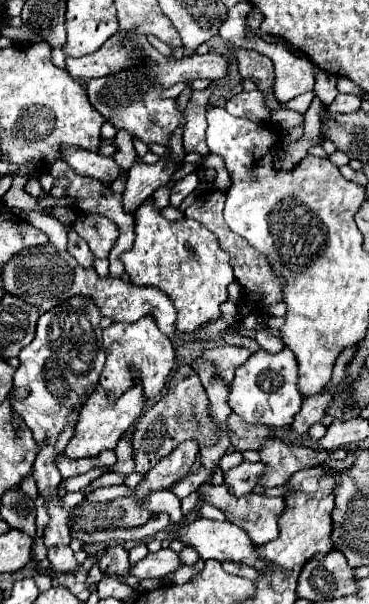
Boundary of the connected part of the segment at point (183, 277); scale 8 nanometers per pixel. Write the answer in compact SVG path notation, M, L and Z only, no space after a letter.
M151 197L147 201L143 201L135 211L135 245L129 253L121 255L121 261L125 265L127 275L131 277L133 285L159 287L173 299L177 313L179 313L177 329L181 333L193 333L193 331L197 331L197 327L201 327L201 323L215 319L221 313L219 305L223 301L227 301L227 285L235 281L233 267L229 263L229 255L221 249L217 237L205 225L201 225L199 221L189 219L189 217L177 219L177 221L167 221L159 213L159 209L153 205Z

